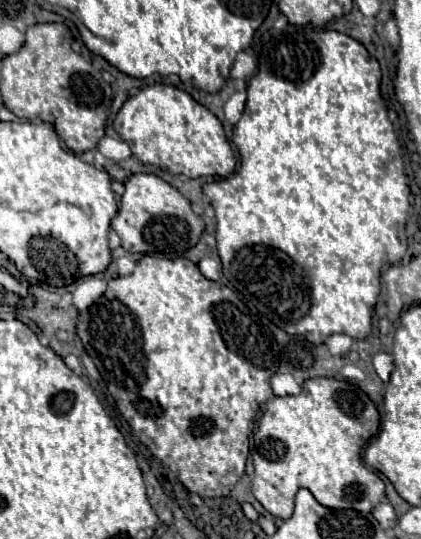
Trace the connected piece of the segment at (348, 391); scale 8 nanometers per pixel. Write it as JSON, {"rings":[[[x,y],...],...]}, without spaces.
{"rings":[[[314,377],[306,379],[302,385],[300,395],[286,395],[286,397],[272,397],[266,401],[258,433],[254,435],[254,479],[252,479],[252,493],[262,503],[262,507],[272,513],[274,517],[288,519],[294,511],[294,495],[300,487],[310,489],[318,503],[332,509],[356,509],[360,513],[370,513],[384,497],[384,481],[370,471],[360,451],[366,441],[378,433],[380,417],[370,401],[370,397],[352,381],[340,379],[326,379]]]}

